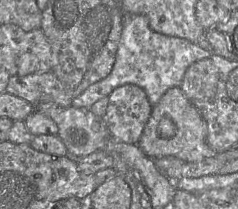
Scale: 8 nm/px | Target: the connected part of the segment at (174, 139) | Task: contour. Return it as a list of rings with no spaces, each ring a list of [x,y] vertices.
[[[179,87],[168,89],[152,108],[150,118],[138,142],[140,149],[152,159],[173,156],[185,162],[200,162],[217,155],[207,143],[208,126],[200,111]]]

